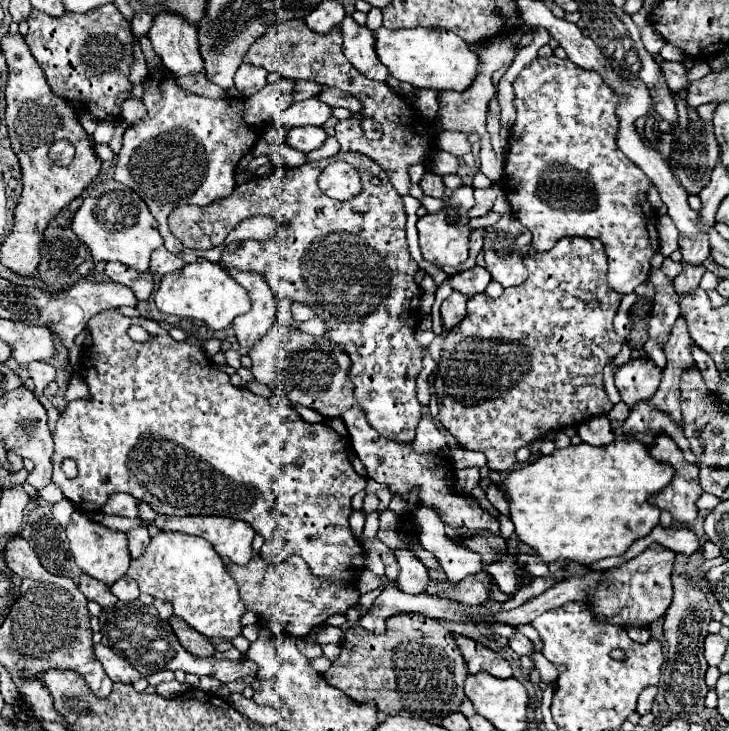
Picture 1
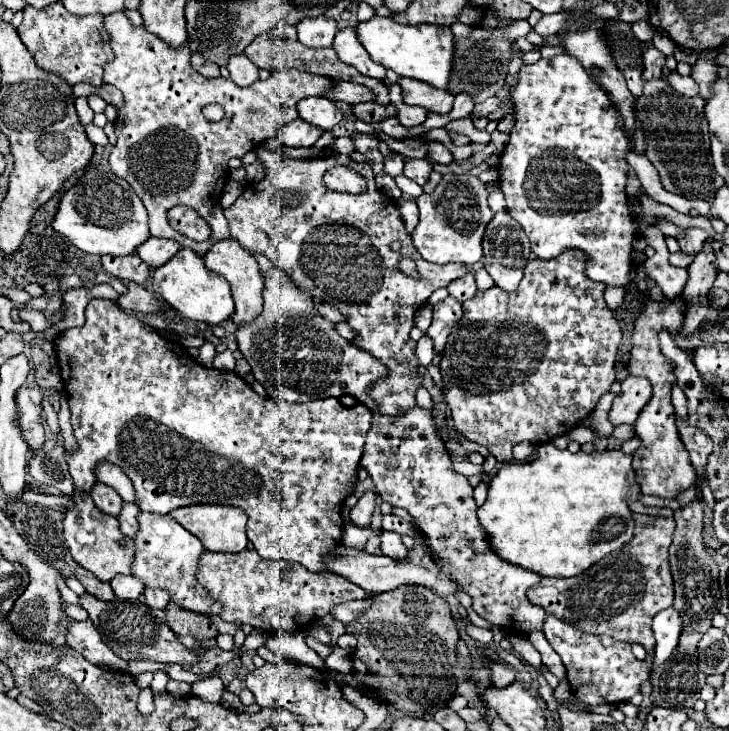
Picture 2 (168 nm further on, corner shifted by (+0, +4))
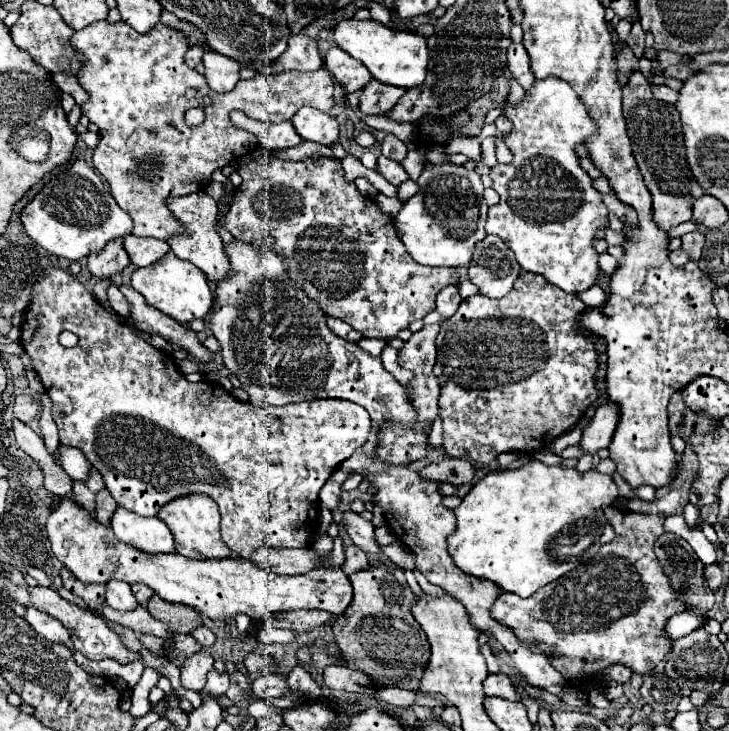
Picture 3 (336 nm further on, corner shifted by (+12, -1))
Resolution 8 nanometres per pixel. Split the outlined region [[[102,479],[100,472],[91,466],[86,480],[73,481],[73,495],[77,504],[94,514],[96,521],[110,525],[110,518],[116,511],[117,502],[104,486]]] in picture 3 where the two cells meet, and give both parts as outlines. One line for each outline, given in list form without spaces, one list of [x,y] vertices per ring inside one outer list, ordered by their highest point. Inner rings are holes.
[[[93,466],[90,467],[90,472],[86,480],[73,481],[73,495],[76,503],[89,510],[90,513],[95,513],[95,496],[102,488],[105,488],[104,480],[102,480],[100,472]]]
[[[102,488],[95,496],[95,513],[94,517],[100,524],[110,525],[110,518],[116,511],[117,502],[113,499],[107,488]]]

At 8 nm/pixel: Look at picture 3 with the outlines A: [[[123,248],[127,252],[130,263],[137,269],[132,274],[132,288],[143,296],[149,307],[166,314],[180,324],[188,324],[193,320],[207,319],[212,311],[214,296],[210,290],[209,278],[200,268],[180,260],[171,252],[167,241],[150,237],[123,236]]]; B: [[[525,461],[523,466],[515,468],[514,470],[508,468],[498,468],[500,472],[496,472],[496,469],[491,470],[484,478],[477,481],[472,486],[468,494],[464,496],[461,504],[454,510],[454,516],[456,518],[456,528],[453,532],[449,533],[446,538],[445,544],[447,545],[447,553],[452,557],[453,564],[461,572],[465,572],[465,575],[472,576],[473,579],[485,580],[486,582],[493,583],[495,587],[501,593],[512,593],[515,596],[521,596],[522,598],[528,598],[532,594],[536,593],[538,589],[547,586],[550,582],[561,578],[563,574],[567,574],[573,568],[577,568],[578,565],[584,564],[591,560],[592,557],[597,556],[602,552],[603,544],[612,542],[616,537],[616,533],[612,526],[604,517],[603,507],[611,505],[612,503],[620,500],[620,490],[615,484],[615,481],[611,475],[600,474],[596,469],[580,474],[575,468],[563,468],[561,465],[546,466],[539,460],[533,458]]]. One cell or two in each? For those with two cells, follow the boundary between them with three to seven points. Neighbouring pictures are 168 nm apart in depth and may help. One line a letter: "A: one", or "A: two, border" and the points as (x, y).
A: two, border (170, 251), (167, 251), (152, 263), (137, 269)
B: one

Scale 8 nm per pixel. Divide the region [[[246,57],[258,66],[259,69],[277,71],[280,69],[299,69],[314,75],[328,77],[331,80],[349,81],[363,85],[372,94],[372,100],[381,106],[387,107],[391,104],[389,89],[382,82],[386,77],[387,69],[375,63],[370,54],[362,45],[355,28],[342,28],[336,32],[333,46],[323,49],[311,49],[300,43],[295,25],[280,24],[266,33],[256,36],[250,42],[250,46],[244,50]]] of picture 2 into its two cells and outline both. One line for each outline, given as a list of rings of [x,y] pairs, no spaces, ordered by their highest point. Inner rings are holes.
[[[280,24],[266,31],[266,33],[256,36],[254,40],[250,42],[250,46],[244,50],[244,54],[246,54],[246,57],[248,57],[254,65],[258,66],[259,69],[267,69],[270,72],[287,68],[299,69],[299,71],[306,71],[314,75],[328,77],[331,80],[349,81],[354,84],[359,83],[369,89],[372,94],[372,100],[376,101],[379,105],[387,107],[391,104],[389,89],[382,81],[374,79],[373,77],[364,76],[359,73],[356,68],[340,61],[336,50],[333,50],[333,46],[323,49],[305,47],[298,39],[295,25]]]
[[[355,28],[339,29],[333,41],[333,50],[336,50],[340,61],[356,68],[362,75],[379,79],[379,81],[386,77],[387,69],[371,59]]]

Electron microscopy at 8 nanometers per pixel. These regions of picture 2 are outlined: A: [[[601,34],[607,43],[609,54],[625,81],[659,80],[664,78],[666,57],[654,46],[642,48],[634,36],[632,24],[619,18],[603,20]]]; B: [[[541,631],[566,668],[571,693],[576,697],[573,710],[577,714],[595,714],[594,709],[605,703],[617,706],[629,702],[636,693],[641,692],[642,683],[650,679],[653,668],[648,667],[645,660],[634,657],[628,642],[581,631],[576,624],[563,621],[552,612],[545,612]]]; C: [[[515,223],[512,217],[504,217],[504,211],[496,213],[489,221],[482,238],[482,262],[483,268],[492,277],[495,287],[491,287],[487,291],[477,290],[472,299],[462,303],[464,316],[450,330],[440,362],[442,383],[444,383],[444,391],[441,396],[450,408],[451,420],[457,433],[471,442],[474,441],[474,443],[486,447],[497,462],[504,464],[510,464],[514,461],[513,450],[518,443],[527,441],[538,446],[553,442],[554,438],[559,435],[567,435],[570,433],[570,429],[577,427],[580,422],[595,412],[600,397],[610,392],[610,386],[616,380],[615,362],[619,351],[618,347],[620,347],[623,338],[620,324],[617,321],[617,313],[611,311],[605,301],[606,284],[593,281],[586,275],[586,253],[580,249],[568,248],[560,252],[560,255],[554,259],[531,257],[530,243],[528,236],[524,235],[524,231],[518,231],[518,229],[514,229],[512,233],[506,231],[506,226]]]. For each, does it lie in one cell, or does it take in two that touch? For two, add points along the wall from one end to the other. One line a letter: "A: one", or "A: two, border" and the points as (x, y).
A: two, border (644, 49), (642, 51), (642, 76), (645, 79)
B: one
C: two, border (530, 256), (516, 288), (509, 291), (495, 286)

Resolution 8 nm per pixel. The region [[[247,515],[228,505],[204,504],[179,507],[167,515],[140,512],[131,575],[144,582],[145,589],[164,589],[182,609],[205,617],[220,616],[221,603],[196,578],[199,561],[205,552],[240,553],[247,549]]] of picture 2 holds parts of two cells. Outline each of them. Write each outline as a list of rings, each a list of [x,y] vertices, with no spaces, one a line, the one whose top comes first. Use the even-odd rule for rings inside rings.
[[[216,504],[192,505],[179,507],[167,515],[181,523],[189,533],[198,537],[206,552],[240,553],[240,551],[247,549],[249,543],[245,531],[247,515],[236,507]]]
[[[140,512],[139,530],[133,541],[135,555],[130,564],[131,575],[144,582],[145,589],[164,589],[170,594],[172,602],[182,609],[209,618],[220,616],[221,603],[196,578],[201,555],[206,552],[198,537],[189,533],[170,515]]]

